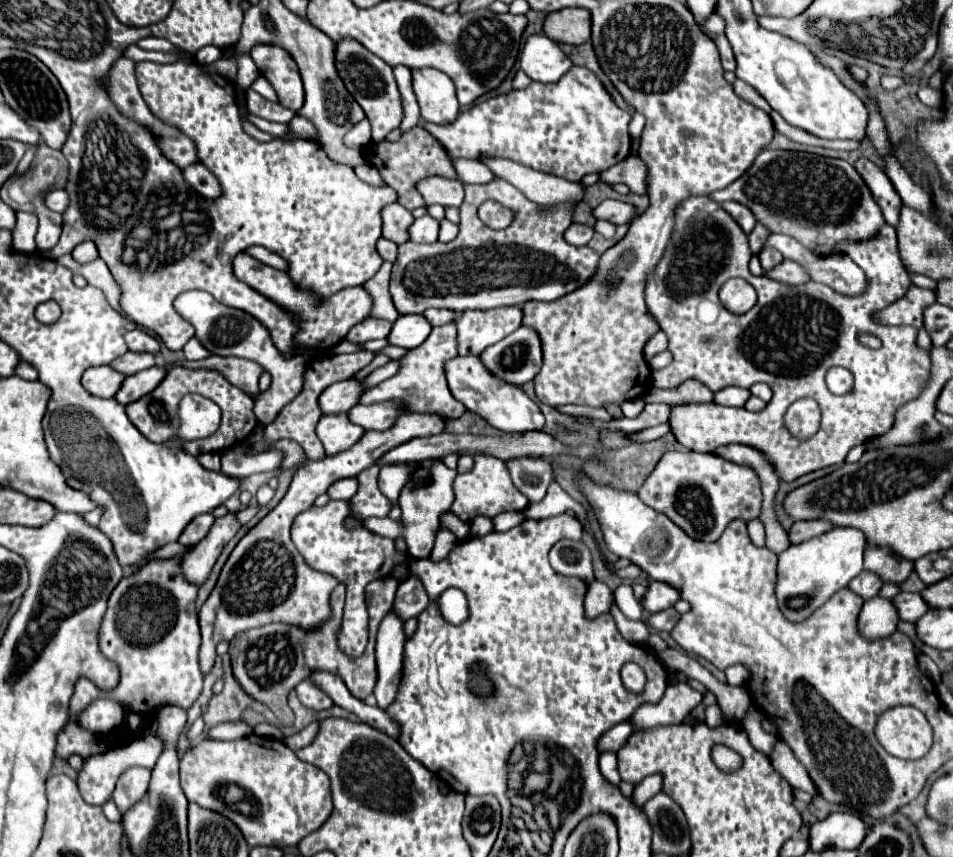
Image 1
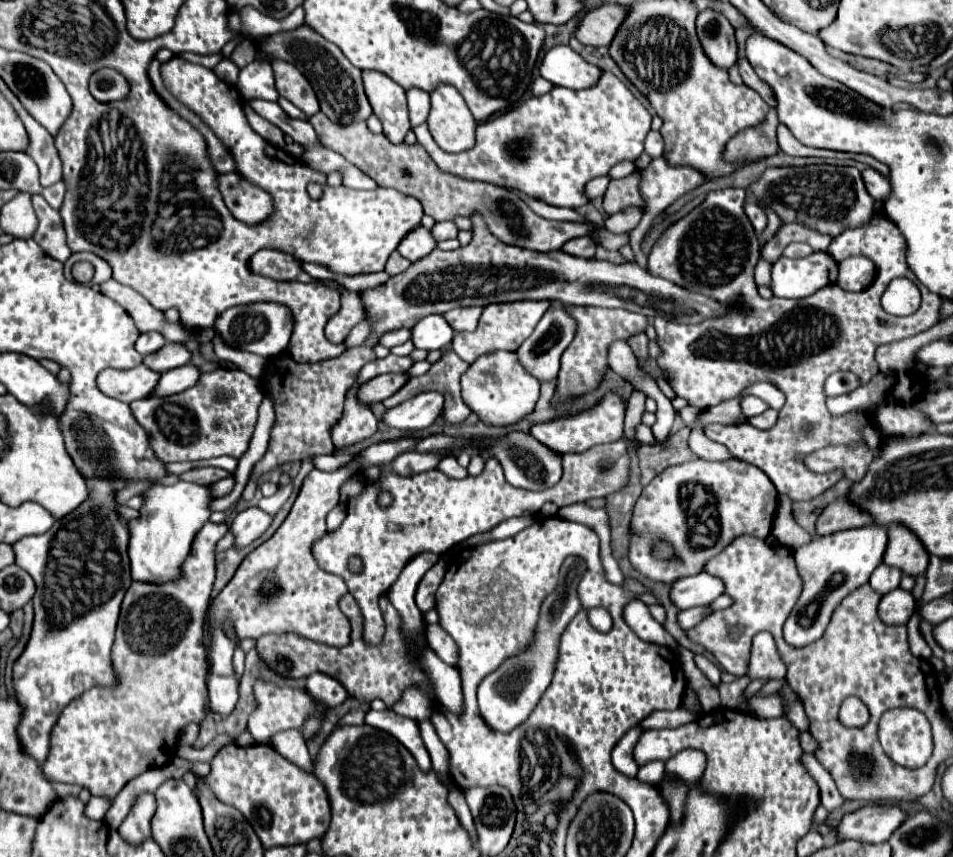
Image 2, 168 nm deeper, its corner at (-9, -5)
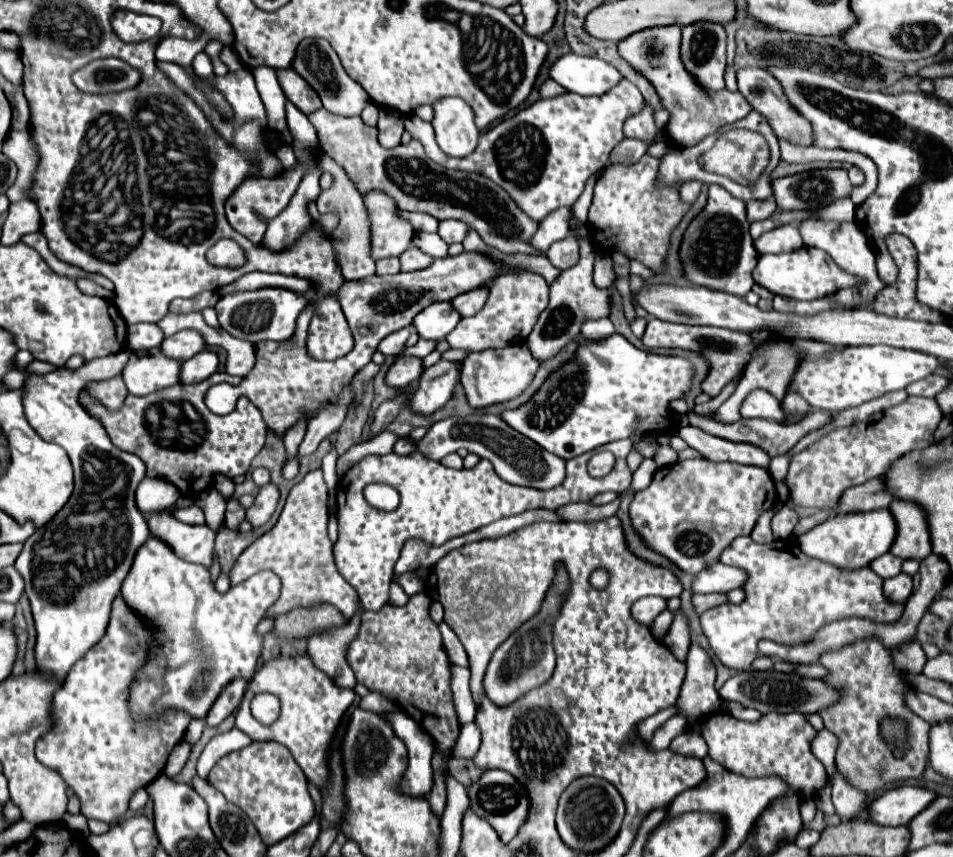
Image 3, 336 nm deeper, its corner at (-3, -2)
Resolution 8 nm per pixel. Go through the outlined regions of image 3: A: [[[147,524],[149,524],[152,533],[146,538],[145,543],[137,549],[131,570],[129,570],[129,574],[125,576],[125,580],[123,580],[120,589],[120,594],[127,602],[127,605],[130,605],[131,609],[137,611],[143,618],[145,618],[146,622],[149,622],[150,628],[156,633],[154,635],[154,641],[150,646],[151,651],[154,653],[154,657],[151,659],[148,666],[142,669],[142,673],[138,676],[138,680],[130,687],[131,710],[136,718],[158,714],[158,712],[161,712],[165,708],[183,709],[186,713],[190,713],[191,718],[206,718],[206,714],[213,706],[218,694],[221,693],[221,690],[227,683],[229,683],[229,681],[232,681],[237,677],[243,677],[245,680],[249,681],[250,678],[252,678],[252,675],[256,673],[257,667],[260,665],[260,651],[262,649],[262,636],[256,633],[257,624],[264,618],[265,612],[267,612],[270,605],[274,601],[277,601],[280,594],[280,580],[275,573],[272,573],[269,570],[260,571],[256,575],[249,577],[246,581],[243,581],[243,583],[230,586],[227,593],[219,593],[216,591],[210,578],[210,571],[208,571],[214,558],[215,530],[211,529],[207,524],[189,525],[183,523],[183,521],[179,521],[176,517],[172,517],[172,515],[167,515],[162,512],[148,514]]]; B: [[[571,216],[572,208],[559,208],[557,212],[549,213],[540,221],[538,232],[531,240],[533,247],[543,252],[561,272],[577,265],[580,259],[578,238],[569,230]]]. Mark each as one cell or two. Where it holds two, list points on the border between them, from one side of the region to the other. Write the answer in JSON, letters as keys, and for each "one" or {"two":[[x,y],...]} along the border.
{"A":{"two":[[152,533],[161,537],[183,560],[200,564],[207,570]]},"B":{"two":[[569,234],[559,240],[555,240],[546,249],[545,254]]}}

